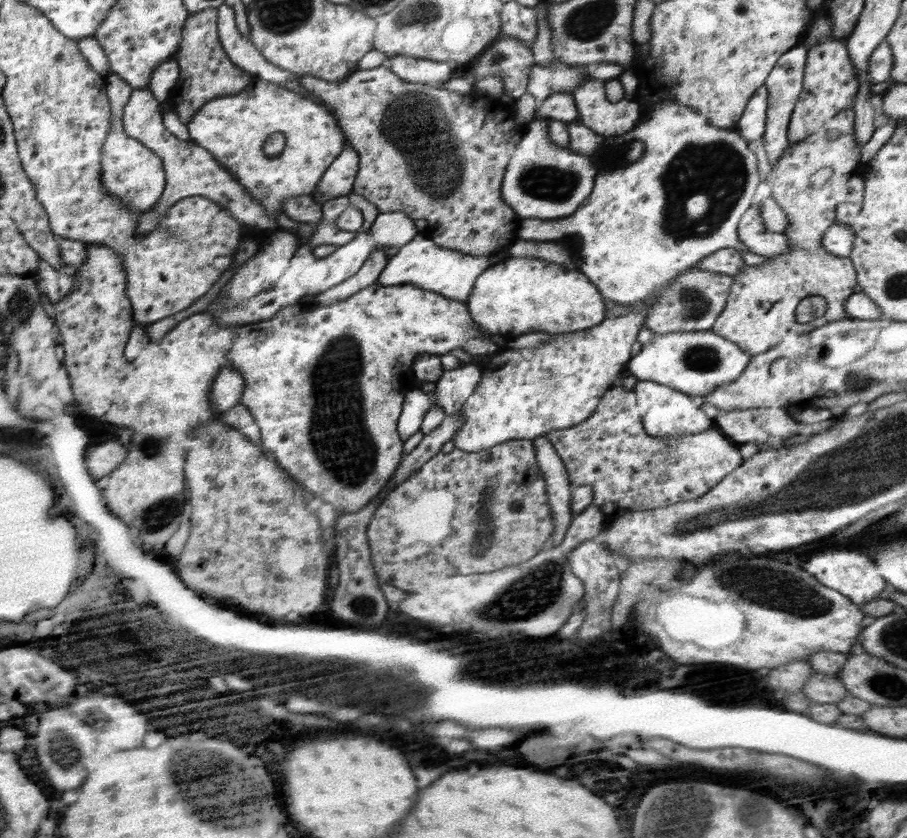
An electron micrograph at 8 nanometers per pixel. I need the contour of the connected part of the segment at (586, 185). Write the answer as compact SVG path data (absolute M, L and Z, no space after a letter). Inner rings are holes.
M535 117L527 129L529 133L518 146L514 162L506 171L506 182L502 182L501 194L506 194L506 202L514 206L514 212L521 219L552 220L570 216L588 200L600 172L590 156L562 148L549 139L550 118Z

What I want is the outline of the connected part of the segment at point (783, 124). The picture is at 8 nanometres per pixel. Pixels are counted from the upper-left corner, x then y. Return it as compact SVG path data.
M802 42L780 56L763 84L768 91L768 110L766 111L763 139L766 156L772 166L775 166L775 164L781 160L783 152L789 147L787 128L792 111L794 110L798 98L800 98L800 92L802 92L806 59L807 49Z

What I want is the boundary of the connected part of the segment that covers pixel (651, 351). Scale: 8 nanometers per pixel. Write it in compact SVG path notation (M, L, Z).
M711 330L681 331L666 334L654 333L648 344L642 345L639 354L629 360L628 368L635 378L656 382L679 392L695 395L718 390L734 382L747 368L753 356L738 345Z

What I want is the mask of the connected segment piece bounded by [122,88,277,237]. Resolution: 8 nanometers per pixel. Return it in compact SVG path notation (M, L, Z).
M136 88L132 91L122 115L122 122L124 122L125 133L130 138L138 139L150 147L162 159L164 166L166 186L158 202L148 212L138 216L138 226L136 226L138 235L143 237L158 228L162 216L174 203L186 197L200 195L224 207L232 217L248 228L254 227L264 232L265 230L272 231L273 227L277 227L268 216L265 206L258 202L238 181L234 180L232 174L222 168L221 163L213 157L209 150L206 150L206 147L198 145L192 139L180 139L168 130L164 123L160 102L150 92L150 89Z

